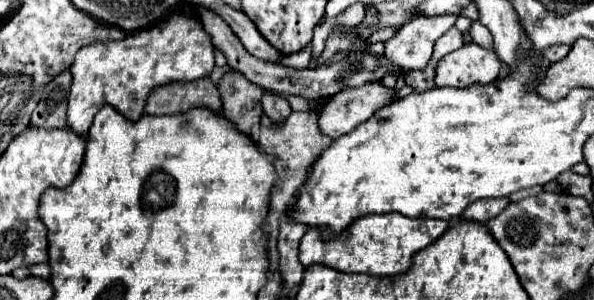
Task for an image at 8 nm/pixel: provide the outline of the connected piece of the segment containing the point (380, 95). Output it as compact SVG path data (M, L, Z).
M371 81L361 87L343 89L333 95L321 107L321 131L333 139L357 129L375 111L389 103L395 95L395 89L385 87L381 81Z

